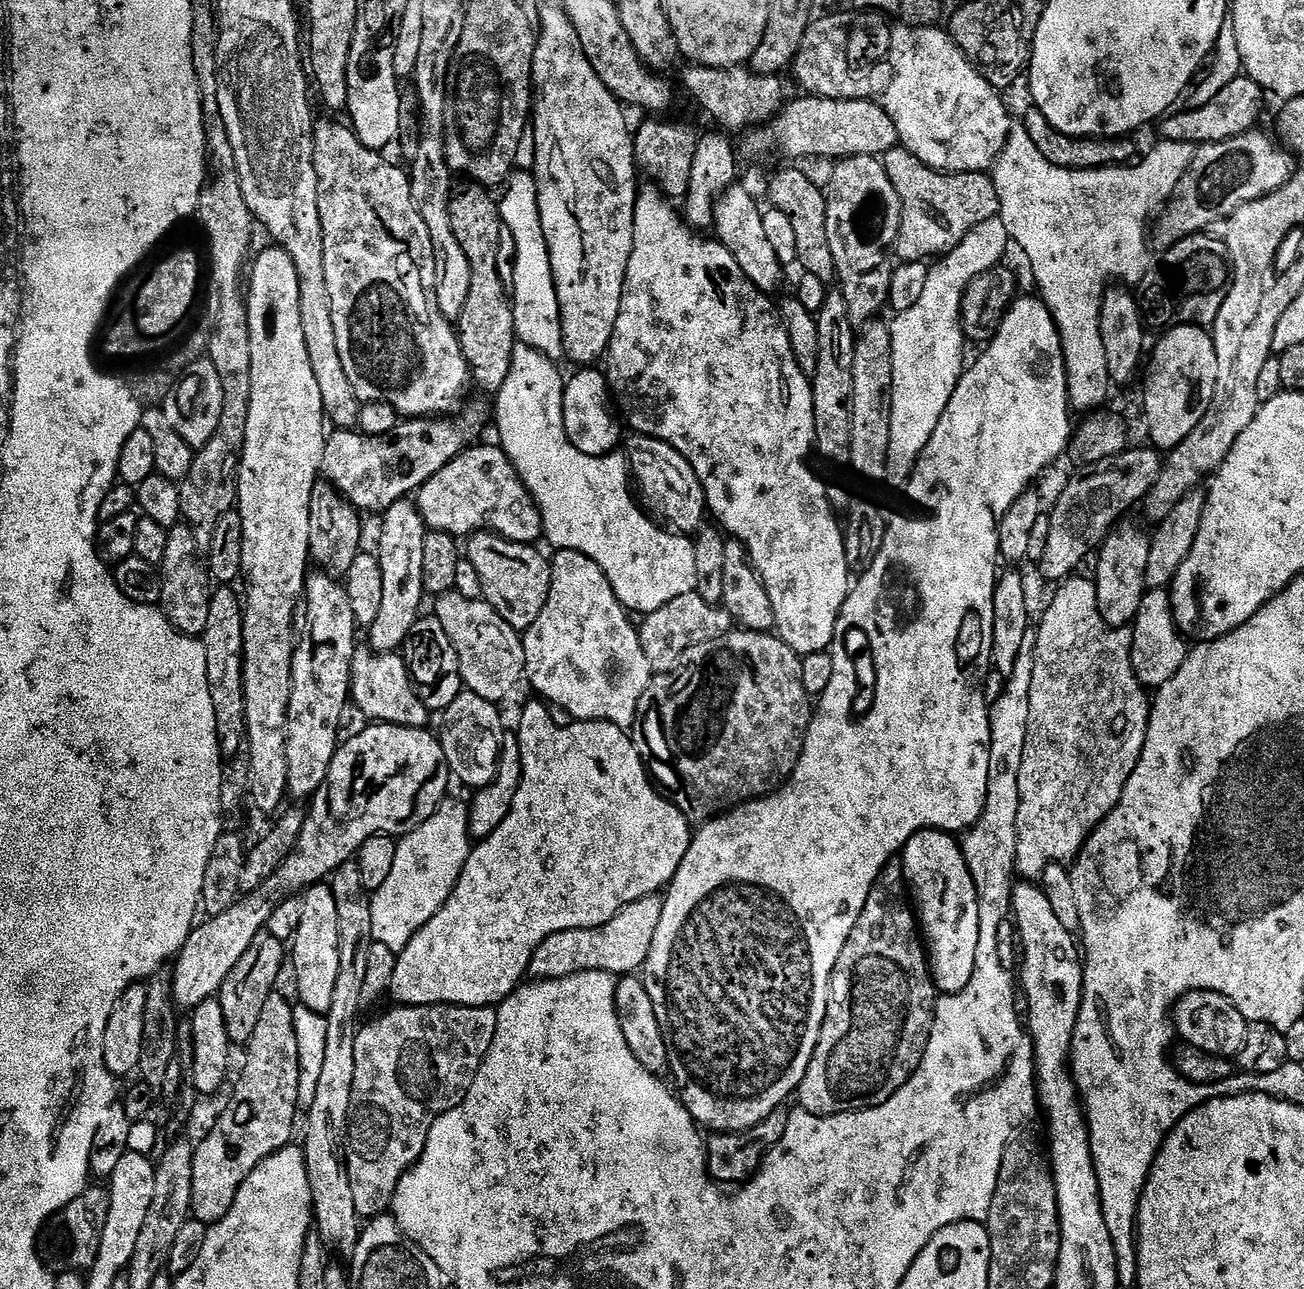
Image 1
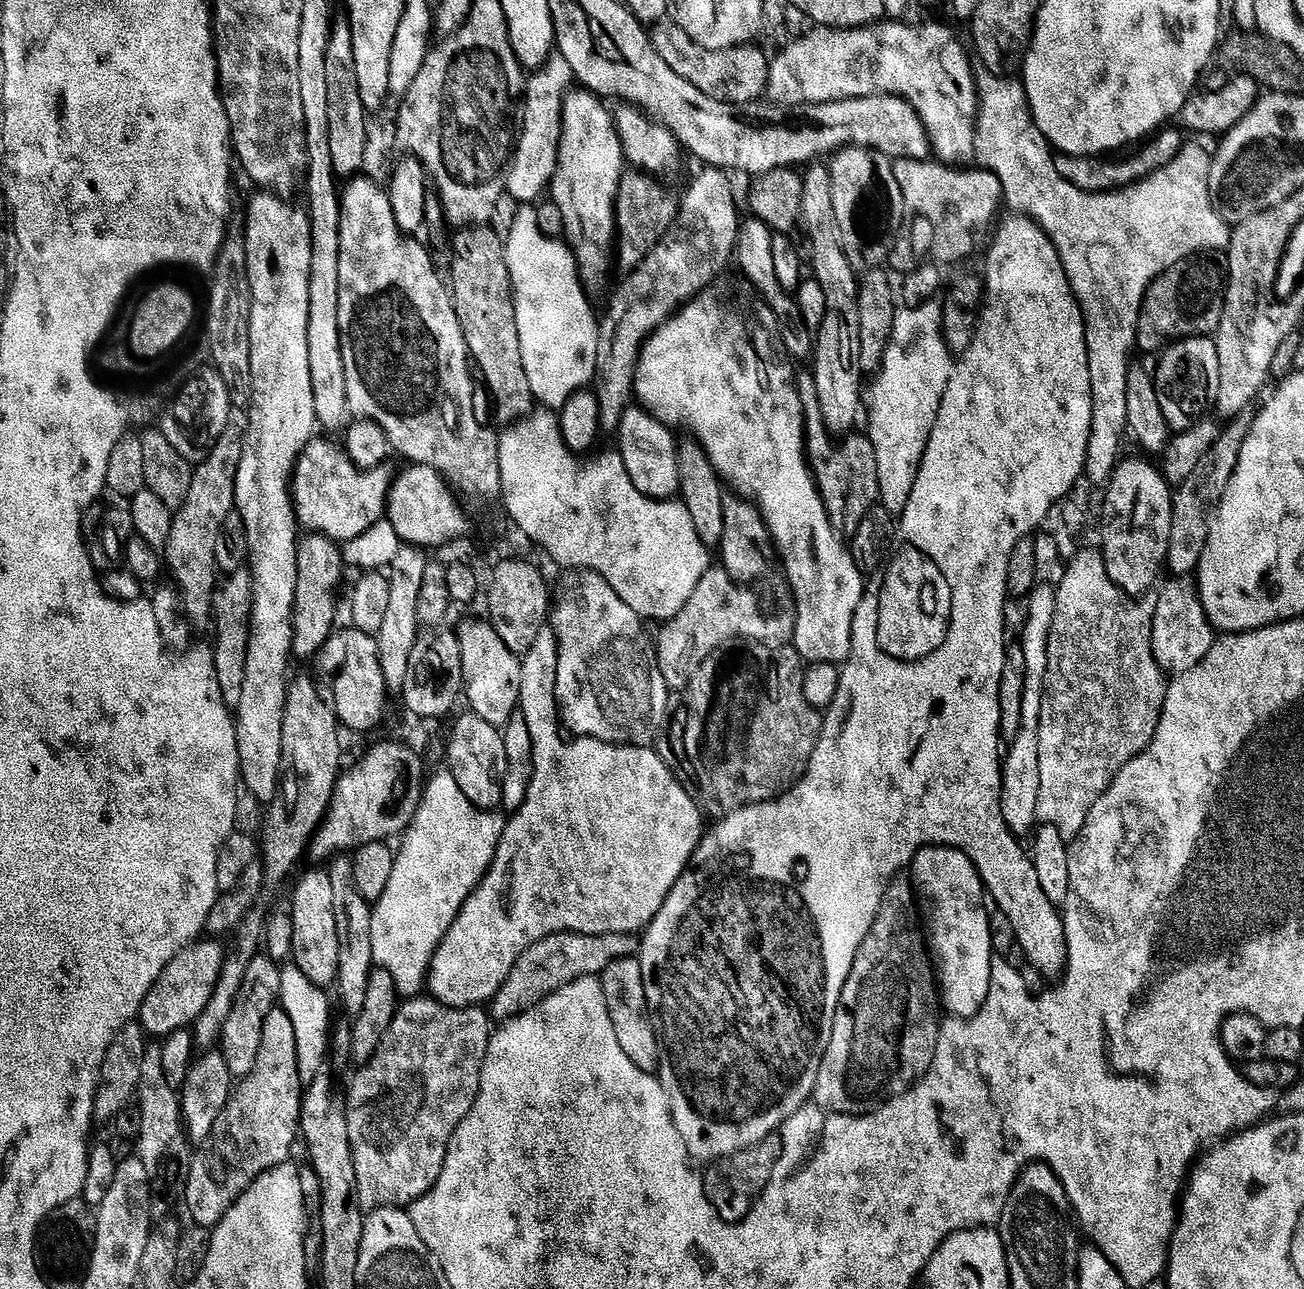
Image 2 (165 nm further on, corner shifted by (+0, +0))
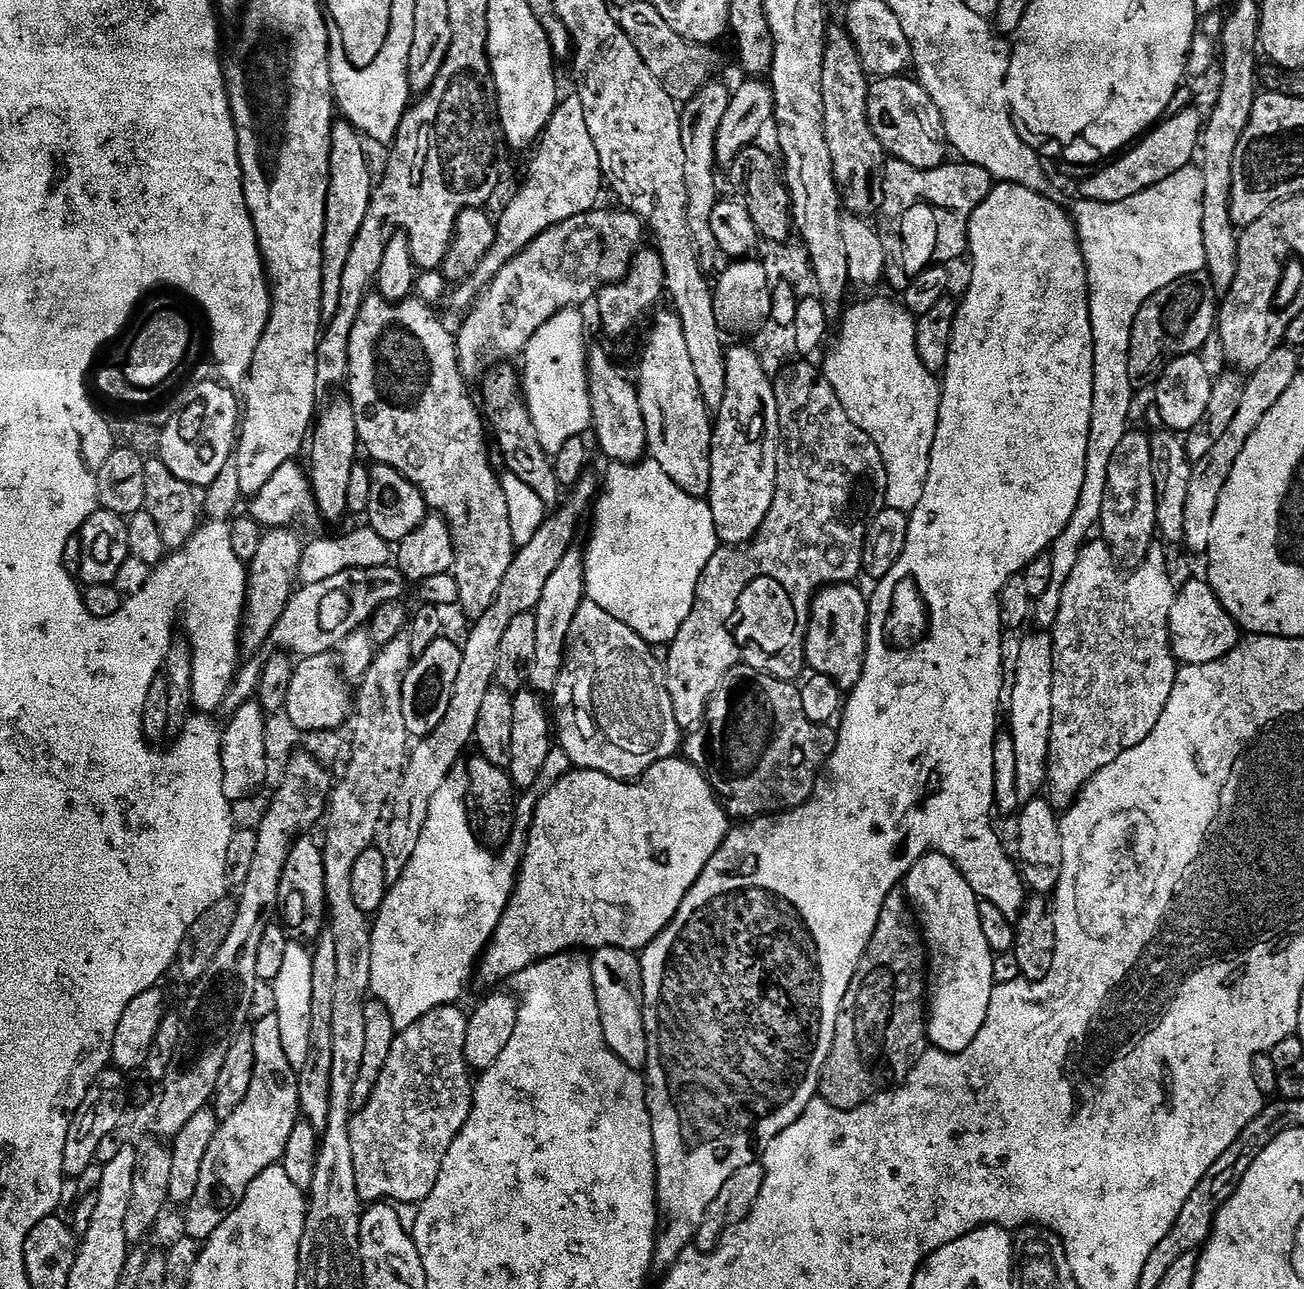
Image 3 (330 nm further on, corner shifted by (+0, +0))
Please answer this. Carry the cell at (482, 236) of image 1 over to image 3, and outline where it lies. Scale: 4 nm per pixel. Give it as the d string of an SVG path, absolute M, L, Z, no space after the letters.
M489 367L487 371L483 373L482 379L479 381L480 384L480 396L479 399L482 401L482 416L486 421L487 427L496 435L496 446L494 442L494 448L500 451L500 456L504 459L504 464L507 471L514 478L518 478L521 482L526 482L526 486L530 486L530 490L534 490L534 494L538 494L538 498L542 502L542 506L546 510L552 510L561 503L562 486L558 482L556 472L552 468L552 460L550 459L549 453L542 450L542 442L538 442L538 434L534 431L534 422L530 418L530 410L528 404L522 395L522 376L519 371L516 372L512 368L492 368Z

